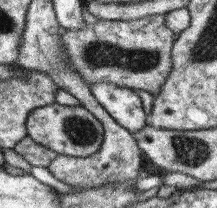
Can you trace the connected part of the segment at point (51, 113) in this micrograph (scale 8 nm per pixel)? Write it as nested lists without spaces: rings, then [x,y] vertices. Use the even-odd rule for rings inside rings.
[[[52,103],[33,109],[26,118],[25,130],[36,144],[53,150],[56,155],[66,157],[88,157],[97,152],[103,139],[100,122],[77,103],[69,103],[66,106]]]

